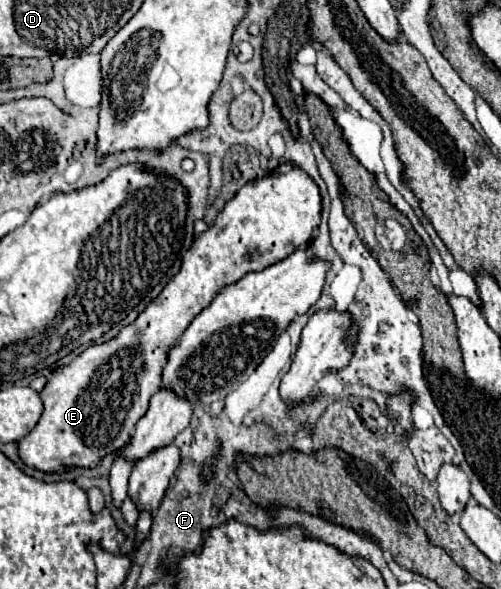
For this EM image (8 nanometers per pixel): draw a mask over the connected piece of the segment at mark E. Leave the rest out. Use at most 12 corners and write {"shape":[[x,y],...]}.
{"shape":[[301,168],[247,182],[159,298],[57,368],[19,456],[123,448],[167,350],[221,288],[321,222]]}

